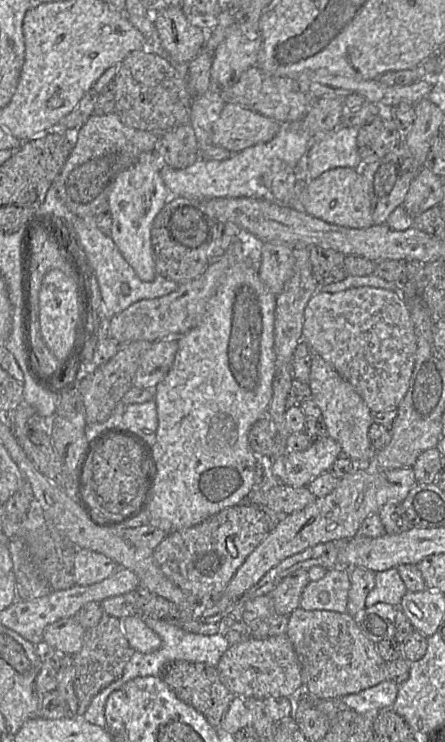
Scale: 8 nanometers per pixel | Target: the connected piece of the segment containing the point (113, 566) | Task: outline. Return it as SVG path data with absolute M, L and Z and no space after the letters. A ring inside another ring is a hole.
M77 549L74 560L76 585L88 586L112 576L120 566L107 556L87 549Z

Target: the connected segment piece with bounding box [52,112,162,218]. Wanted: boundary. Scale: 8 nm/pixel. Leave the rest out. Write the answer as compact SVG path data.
M115 112L93 114L74 133L72 151L52 185L71 213L81 218L96 217L96 209L108 200L117 176L136 164L142 155L156 152L161 136L124 125Z

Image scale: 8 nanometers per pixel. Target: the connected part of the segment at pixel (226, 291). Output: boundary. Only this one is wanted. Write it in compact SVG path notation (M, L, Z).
M245 257L242 261L231 266L221 277L216 291L209 299L205 312L197 326L178 337L178 350L173 364L164 379L155 387L154 400L157 405L158 429L156 432L156 442L152 446L152 451L157 467L157 474L153 483L149 503L144 510L148 510L150 518L148 525L163 529L169 533L193 527L225 508L246 501L252 490L255 489L259 458L254 454L249 445L248 432L257 420L267 415L272 400L272 385L277 368L277 356L274 351L275 309L276 296L261 281L257 266L252 264L251 259Z

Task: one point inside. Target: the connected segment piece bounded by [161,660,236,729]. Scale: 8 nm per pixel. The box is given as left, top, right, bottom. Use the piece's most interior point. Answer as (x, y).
(198, 684)

